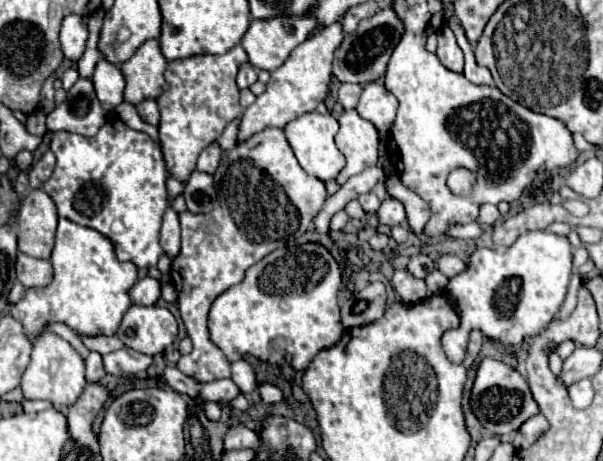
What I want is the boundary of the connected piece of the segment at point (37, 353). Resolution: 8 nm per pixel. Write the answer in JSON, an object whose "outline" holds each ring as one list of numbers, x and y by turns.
{"outline":[[44,332,34,340,32,360,22,376,22,394,26,400,48,400,54,410,64,412,70,408,82,394,86,386,84,378,84,360,78,356,78,352,62,340,54,332]]}

